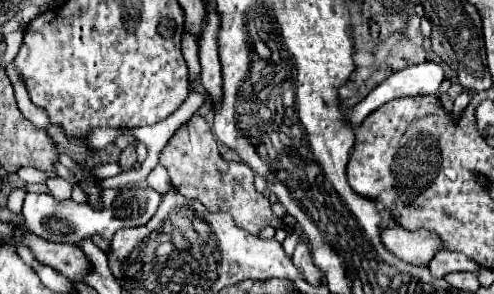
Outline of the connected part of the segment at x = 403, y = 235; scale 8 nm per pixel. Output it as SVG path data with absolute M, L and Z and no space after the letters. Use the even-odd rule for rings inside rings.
M386 227L382 229L382 245L406 263L428 265L442 249L442 239L426 229L408 231L402 227Z

